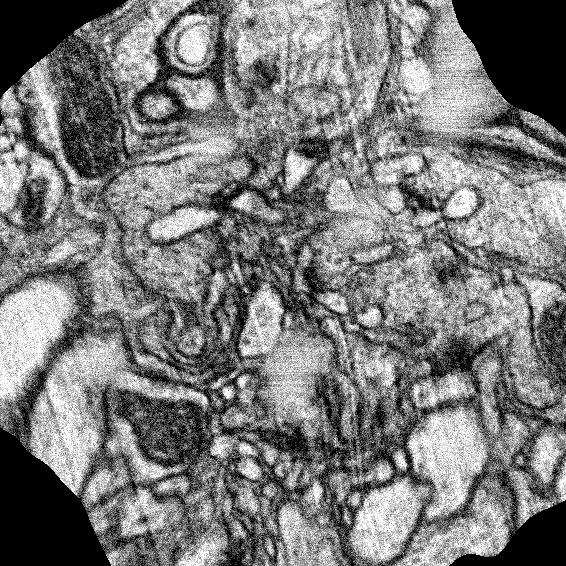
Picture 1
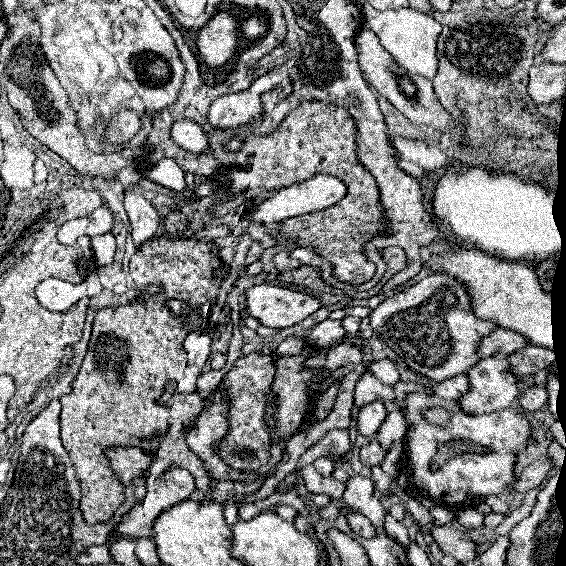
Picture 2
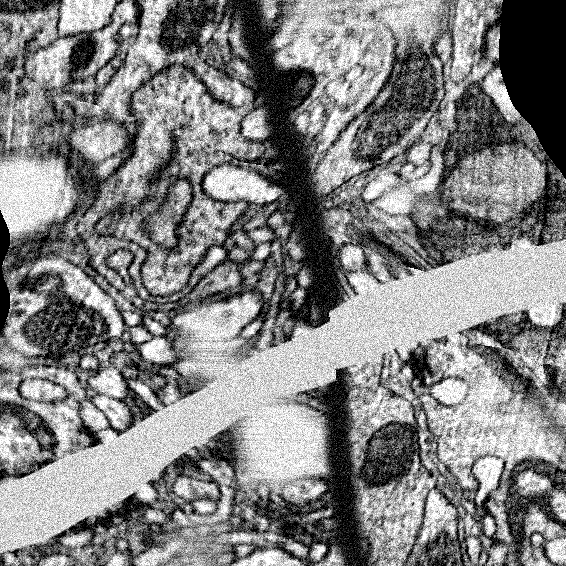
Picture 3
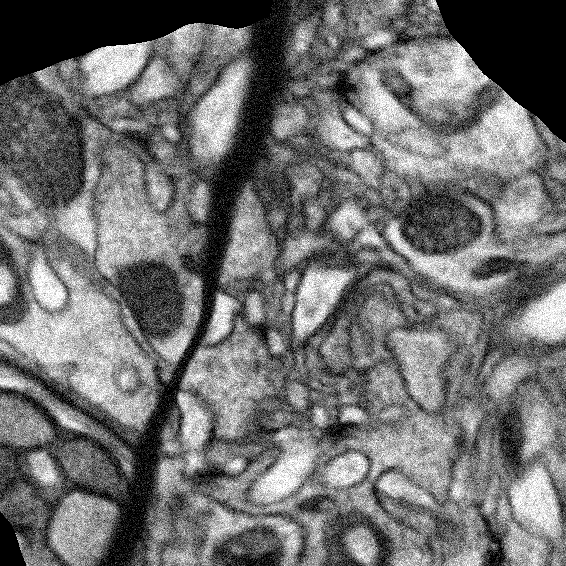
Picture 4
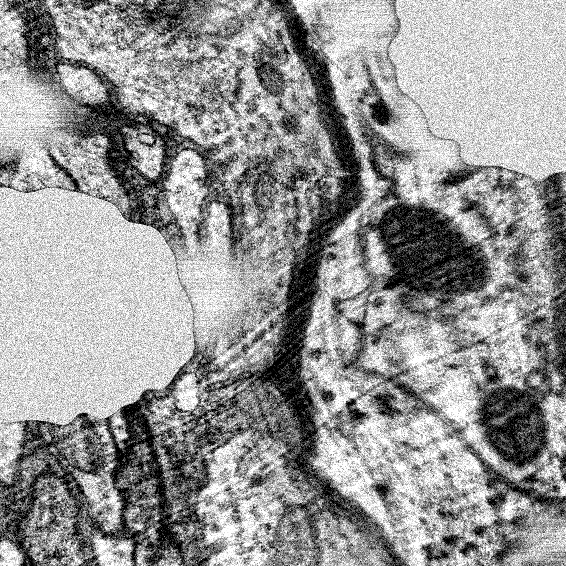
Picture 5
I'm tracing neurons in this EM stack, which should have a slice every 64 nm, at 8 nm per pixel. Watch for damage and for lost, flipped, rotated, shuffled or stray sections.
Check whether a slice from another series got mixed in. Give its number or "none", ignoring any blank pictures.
5

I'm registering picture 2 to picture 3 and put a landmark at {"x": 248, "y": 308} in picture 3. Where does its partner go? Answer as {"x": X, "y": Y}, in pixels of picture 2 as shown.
{"x": 260, "y": 303}

